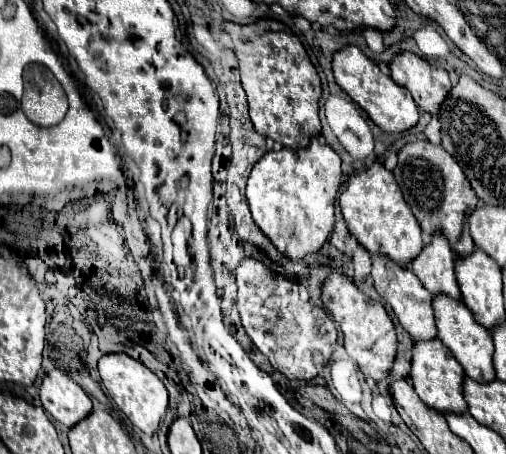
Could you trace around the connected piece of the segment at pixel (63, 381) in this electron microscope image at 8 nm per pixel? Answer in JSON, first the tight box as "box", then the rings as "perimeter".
{"box":[39,369,93,427],"perimeter":[[[53,369],[43,377],[39,395],[43,409],[53,415],[55,421],[67,427],[77,425],[93,409],[93,401],[89,399],[89,395],[59,369]]]}

